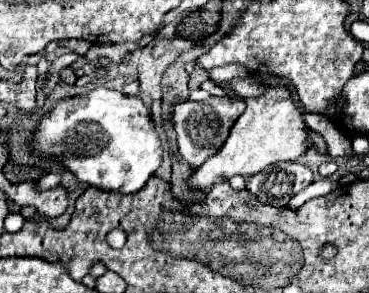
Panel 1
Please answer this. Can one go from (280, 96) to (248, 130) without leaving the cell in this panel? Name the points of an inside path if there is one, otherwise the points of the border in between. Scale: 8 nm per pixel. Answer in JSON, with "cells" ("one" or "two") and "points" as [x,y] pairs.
{"cells":"one","points":[[271,102]]}

